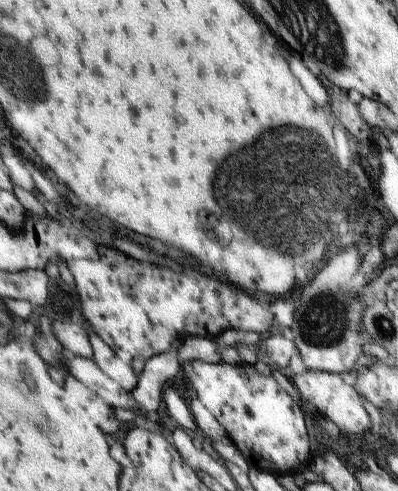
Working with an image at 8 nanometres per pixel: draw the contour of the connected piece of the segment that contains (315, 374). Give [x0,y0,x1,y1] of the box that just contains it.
[290,370,370,435]

